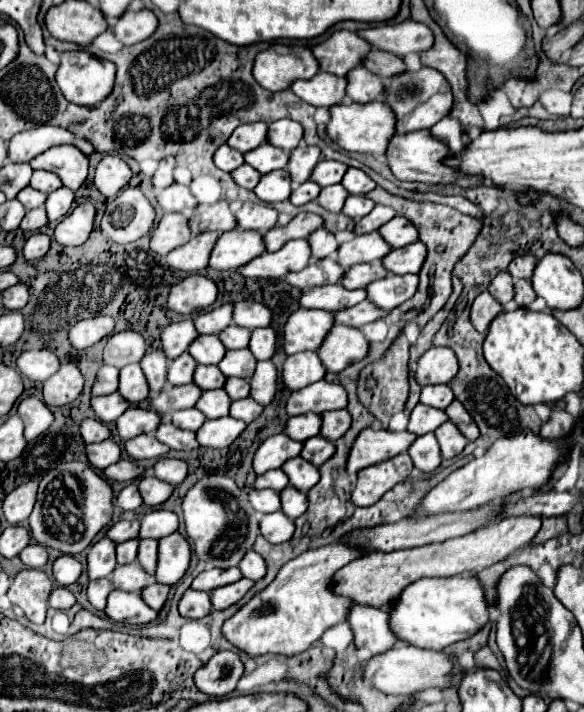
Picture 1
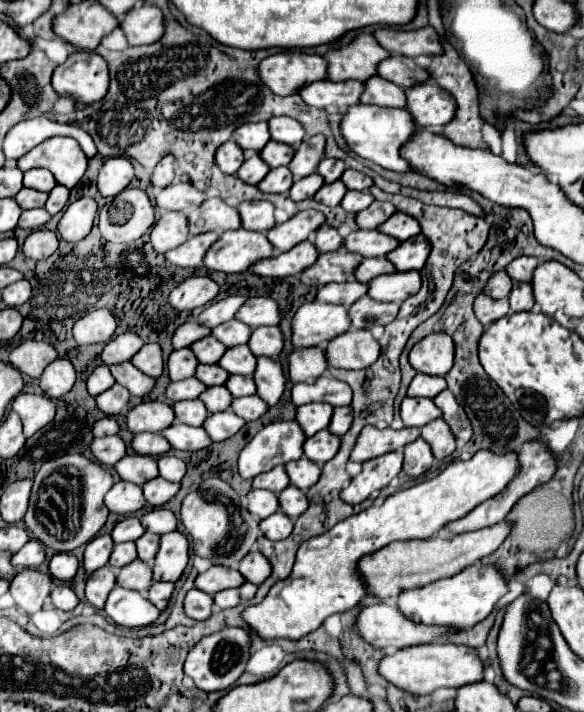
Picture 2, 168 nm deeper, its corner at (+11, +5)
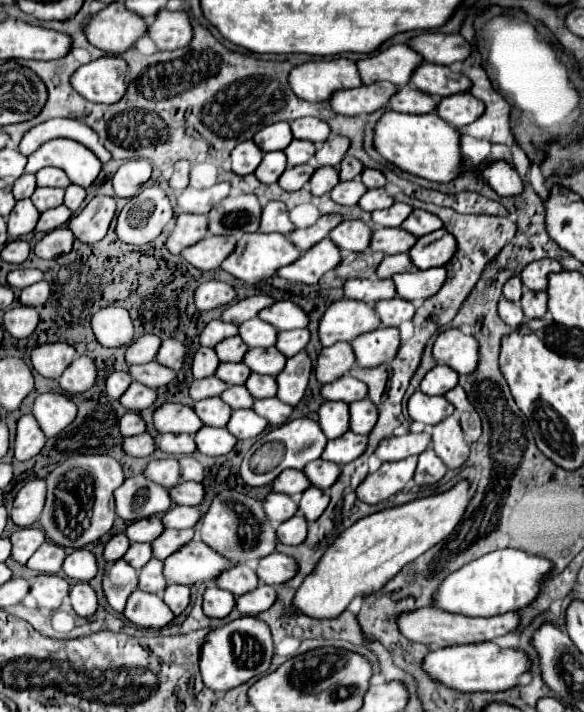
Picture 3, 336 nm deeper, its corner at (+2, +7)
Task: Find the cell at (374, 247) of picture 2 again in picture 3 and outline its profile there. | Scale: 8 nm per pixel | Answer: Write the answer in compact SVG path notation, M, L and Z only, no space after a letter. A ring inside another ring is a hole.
M378 227L372 235L370 251L382 251L386 255L408 253L414 243L416 243L416 237L412 233L400 229L400 227L394 227L394 229Z

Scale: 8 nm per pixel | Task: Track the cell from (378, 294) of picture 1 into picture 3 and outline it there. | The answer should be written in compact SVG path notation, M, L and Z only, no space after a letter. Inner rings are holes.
M432 267L432 269L416 271L416 273L400 273L400 275L394 275L392 279L402 299L406 301L428 299L442 289L442 283L446 281L446 269Z

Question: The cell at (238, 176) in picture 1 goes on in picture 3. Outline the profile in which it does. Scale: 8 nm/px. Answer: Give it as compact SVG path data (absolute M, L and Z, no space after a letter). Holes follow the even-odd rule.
M272 151L272 153L264 155L264 159L258 165L254 175L262 183L270 185L270 183L276 183L284 171L286 171L286 155L284 155L284 151Z

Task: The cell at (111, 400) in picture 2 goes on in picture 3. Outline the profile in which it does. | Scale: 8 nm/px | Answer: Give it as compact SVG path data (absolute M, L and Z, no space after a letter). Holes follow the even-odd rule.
M134 381L134 383L128 387L128 391L122 395L120 403L122 403L126 409L130 409L130 411L138 411L138 413L140 413L142 409L152 407L152 405L156 403L156 399L158 399L158 393L156 393L154 389L146 387L146 385L138 383L138 381Z

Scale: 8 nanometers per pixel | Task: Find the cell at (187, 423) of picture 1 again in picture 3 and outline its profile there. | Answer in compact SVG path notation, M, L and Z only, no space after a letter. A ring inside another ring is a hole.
M220 397L198 401L194 405L194 411L202 419L202 423L210 425L210 427L226 427L226 423L230 421L230 415L232 415L232 409Z

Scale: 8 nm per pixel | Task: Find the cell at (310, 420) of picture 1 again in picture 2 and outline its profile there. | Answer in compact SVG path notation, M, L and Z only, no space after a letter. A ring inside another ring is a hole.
M307 403L297 407L297 425L301 427L301 431L305 433L305 437L315 435L321 429L327 429L329 419L331 419L333 407L325 405L325 403Z

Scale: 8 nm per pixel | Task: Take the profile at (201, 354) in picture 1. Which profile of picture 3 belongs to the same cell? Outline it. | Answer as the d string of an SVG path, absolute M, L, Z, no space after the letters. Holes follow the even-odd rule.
M236 335L236 337L230 337L222 343L218 343L216 347L216 353L220 357L220 361L234 361L234 363L240 363L248 351L248 345Z

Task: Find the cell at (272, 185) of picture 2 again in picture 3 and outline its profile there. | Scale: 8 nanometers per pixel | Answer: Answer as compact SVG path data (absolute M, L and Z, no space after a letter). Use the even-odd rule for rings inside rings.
M308 163L290 167L290 169L286 169L286 171L282 173L282 177L278 179L278 185L280 185L282 189L286 189L286 191L298 191L298 189L302 189L304 183L312 177L312 173L314 173L314 169L312 169Z

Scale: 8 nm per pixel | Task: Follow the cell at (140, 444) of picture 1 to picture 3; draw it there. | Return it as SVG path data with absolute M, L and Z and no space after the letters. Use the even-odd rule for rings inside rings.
M164 433L156 441L158 449L162 449L168 455L192 455L196 451L196 443L192 435L174 435Z

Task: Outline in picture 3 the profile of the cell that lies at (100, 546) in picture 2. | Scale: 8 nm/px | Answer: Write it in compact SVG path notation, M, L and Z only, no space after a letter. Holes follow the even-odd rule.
M124 533L114 535L114 537L106 543L106 547L104 547L104 559L110 561L110 563L114 563L114 561L118 561L118 559L124 557L124 553L128 551L128 547L130 547L130 539L128 539Z

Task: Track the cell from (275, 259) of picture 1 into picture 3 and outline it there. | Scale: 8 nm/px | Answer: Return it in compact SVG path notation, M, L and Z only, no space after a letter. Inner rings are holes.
M326 237L326 239L322 239L322 243L316 243L310 251L302 253L294 265L282 267L282 271L278 271L278 275L288 281L294 281L294 283L316 285L320 281L320 277L326 271L332 271L334 267L338 267L340 261L342 261L340 249L334 245L334 241L330 237Z

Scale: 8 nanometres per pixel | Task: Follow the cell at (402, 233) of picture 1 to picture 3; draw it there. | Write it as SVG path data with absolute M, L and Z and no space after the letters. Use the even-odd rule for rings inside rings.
M414 209L412 215L406 219L406 223L402 223L402 227L406 231L410 231L412 235L416 235L416 237L438 231L438 229L442 229L442 225L444 223L436 215L428 213L428 211L422 211L422 209Z

